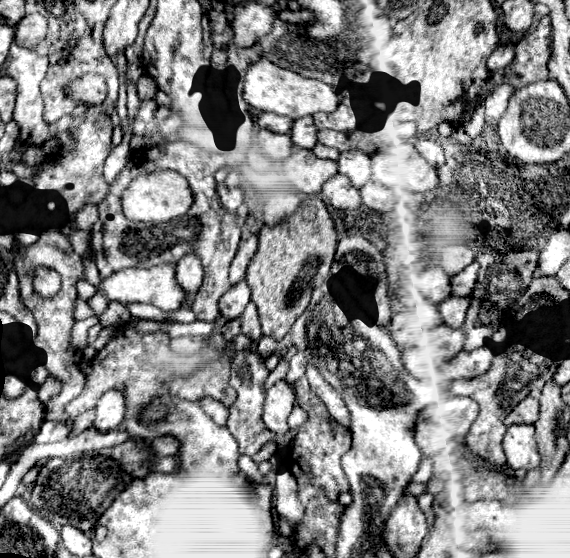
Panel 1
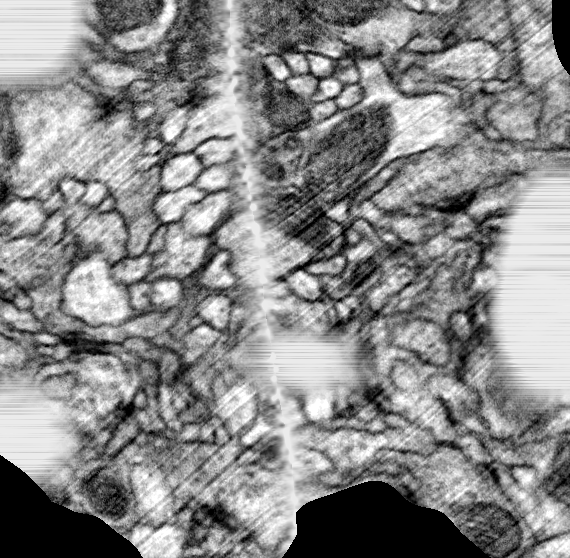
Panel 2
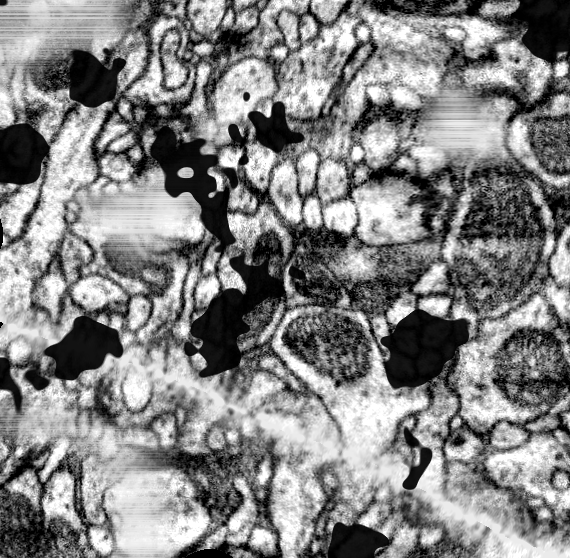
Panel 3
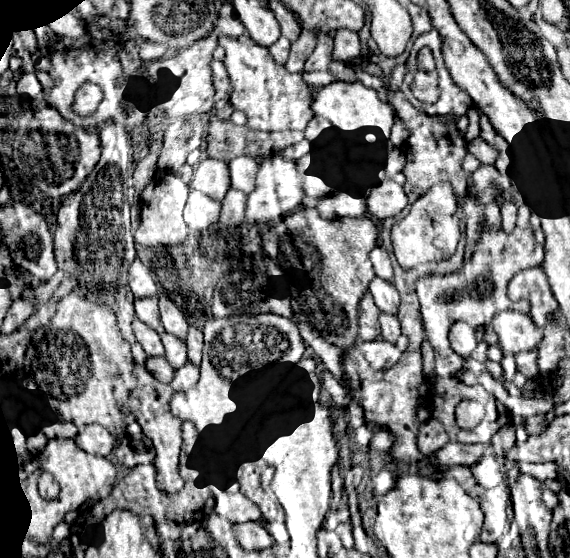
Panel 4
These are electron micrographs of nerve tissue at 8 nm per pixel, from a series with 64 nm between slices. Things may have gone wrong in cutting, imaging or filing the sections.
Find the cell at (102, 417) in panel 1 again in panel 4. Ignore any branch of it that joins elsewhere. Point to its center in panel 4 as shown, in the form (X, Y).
(487, 473)

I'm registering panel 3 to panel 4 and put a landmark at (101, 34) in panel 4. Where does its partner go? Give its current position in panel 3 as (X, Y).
(510, 16)

